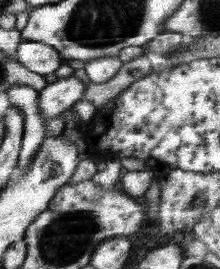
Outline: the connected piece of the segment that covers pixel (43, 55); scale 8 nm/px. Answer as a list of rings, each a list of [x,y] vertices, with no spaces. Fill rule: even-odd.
[[[22,40],[16,56],[18,62],[27,70],[43,76],[49,75],[61,67],[61,56],[59,56],[58,50],[41,42]]]

